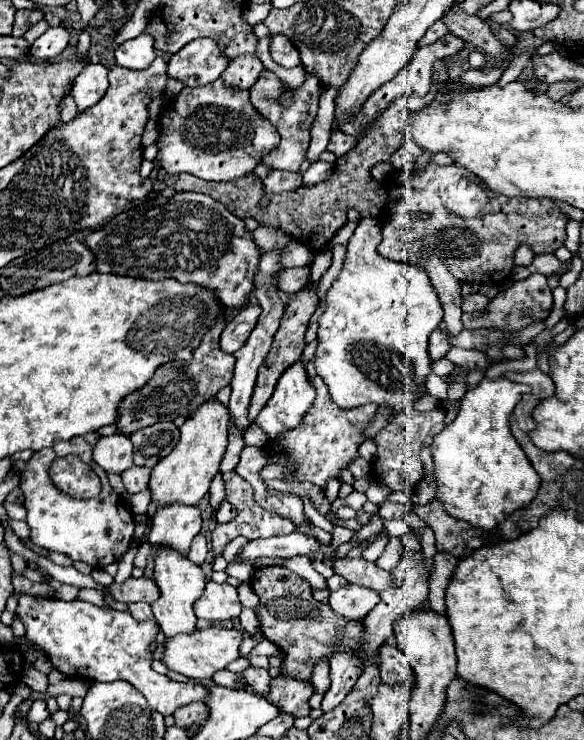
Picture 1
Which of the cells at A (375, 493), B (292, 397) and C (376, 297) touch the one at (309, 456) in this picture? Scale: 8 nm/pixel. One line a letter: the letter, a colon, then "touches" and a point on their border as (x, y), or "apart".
A: apart
B: touches (303, 416)
C: touches (336, 403)

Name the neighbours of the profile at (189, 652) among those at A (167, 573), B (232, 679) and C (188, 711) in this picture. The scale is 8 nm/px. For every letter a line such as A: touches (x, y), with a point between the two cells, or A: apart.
A: touches (180, 633)
B: touches (217, 671)
C: apart

